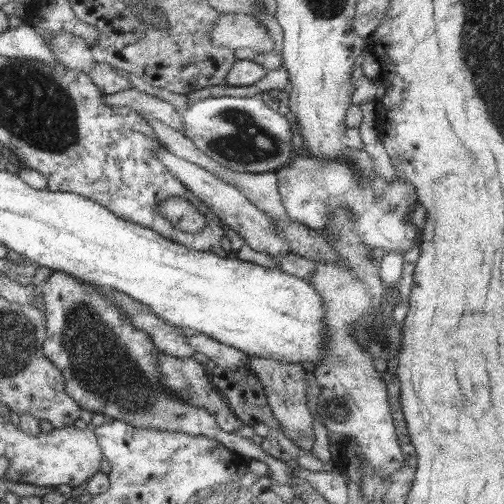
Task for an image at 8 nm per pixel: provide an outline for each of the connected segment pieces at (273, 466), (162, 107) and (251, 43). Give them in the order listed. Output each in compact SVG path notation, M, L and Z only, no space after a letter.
M53 270L39 287L45 306L44 324L47 326L43 354L49 356L57 368L61 368L61 377L65 376L64 392L69 392L73 401L77 400L77 405L81 404L80 409L125 421L135 428L205 436L226 449L241 453L245 459L267 465L267 477L275 484L291 484L293 471L282 461L263 452L260 445L235 433L223 432L213 416L204 409L182 404L160 392L158 384L161 379L156 368L159 352L147 333L135 329L127 316L123 316L117 306L103 296L103 292L97 292L101 287L57 270Z
M133 86L131 89L120 90L115 94L102 95L101 102L116 108L119 106L129 107L141 117L153 118L177 132L182 130L183 120L170 103L157 99L154 95L139 92Z
M223 13L211 23L209 36L217 48L249 48L256 52L273 50L273 39L251 14Z

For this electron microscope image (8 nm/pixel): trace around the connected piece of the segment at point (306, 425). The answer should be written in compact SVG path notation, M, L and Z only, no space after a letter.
M257 356L247 358L249 370L256 374L263 385L264 396L272 410L273 419L281 427L279 432L283 433L303 453L311 453L315 436L313 436L313 428L311 428L311 414L305 408L305 382L303 382L302 366L293 366L291 363L286 364Z

